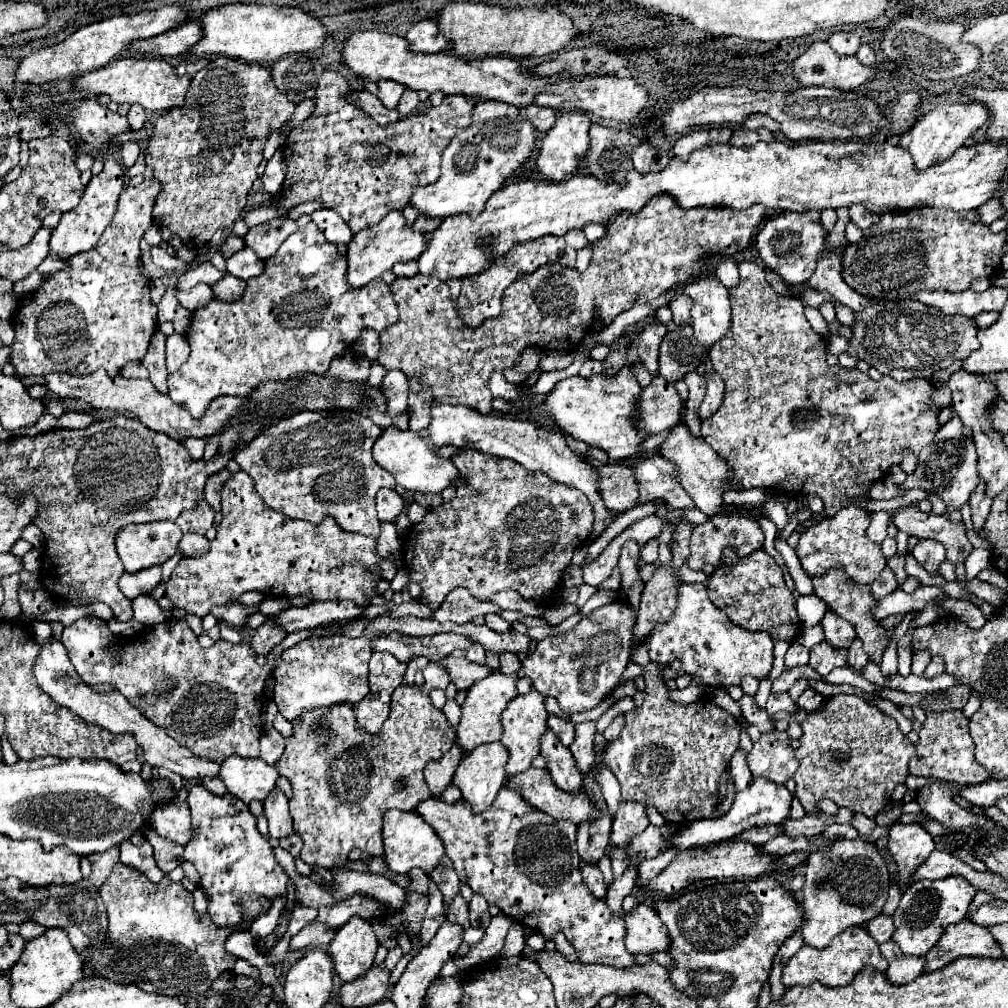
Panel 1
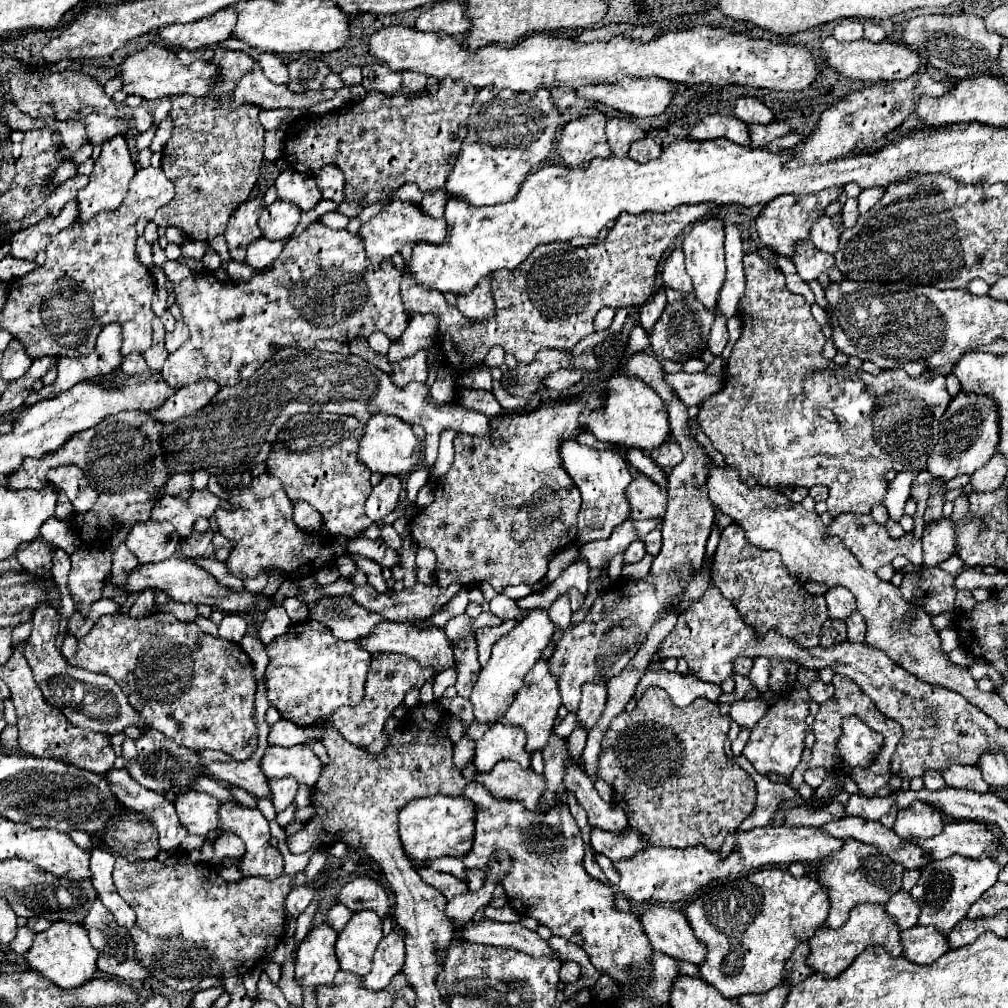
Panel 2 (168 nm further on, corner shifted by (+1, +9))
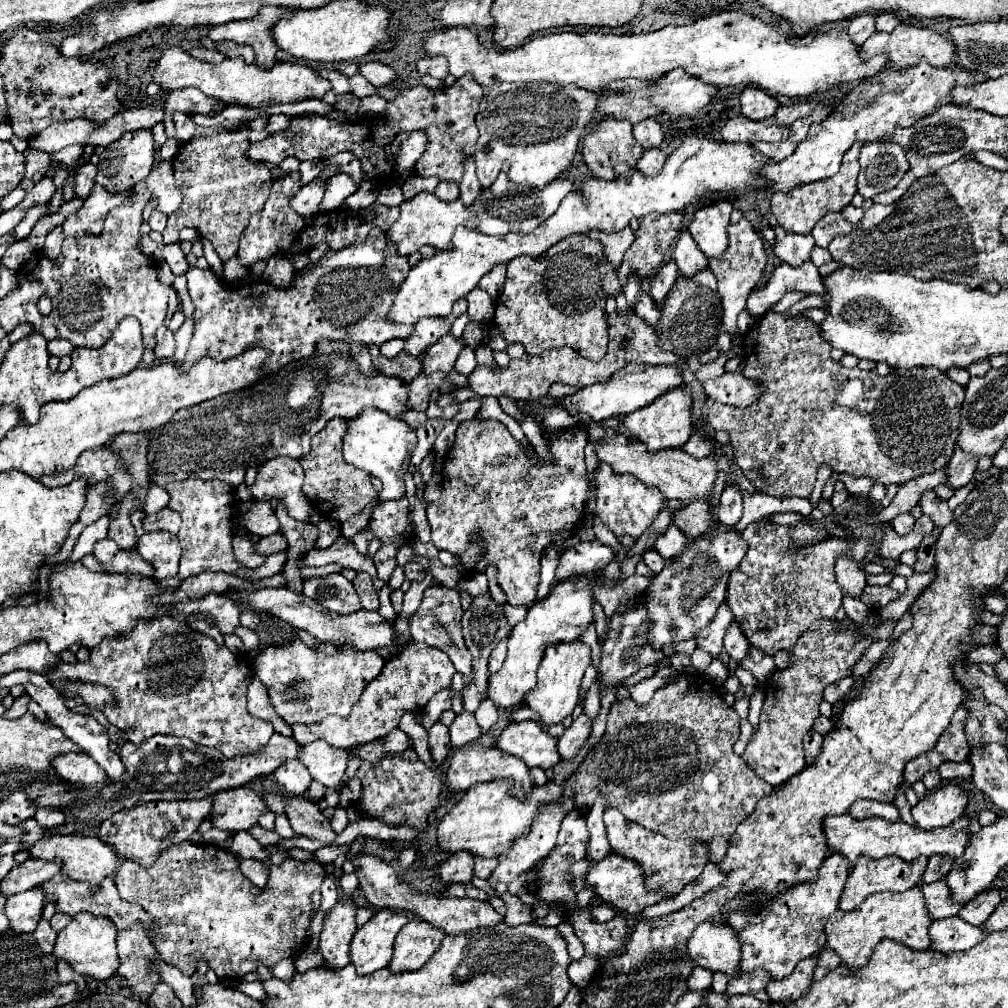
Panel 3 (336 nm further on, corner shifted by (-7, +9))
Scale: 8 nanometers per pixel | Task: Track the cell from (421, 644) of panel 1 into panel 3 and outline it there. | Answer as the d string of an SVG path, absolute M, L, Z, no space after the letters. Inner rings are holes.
M340 573L304 580L302 594L310 596L322 608L336 614L352 614L362 608L352 582L346 580Z

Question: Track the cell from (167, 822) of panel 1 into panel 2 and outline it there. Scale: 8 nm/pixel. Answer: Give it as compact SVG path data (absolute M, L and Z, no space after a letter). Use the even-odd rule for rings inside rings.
M188 790L178 796L174 806L190 834L208 834L218 828L218 804L220 800L210 794Z

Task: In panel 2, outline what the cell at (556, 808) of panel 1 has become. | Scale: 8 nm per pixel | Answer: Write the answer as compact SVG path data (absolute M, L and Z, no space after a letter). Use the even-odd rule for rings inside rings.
M510 760L498 762L490 772L474 774L474 780L482 784L494 798L518 800L528 810L536 810L544 792L544 776L532 768L524 770L520 764Z

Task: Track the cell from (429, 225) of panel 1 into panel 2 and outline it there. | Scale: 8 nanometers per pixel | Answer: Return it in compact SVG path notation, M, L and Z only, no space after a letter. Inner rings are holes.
M434 190L434 192L424 192L424 200L422 200L422 210L432 216L432 218L442 218L444 216L444 206L448 202L446 190Z

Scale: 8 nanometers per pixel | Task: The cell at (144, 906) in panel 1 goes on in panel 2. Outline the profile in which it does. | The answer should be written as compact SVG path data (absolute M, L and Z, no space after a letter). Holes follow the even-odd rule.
M179 851L178 856L170 856L164 862L128 862L118 858L114 864L114 886L118 894L134 908L138 920L130 930L134 940L136 958L150 970L154 980L164 982L176 992L196 990L200 980L206 976L232 978L256 968L264 958L268 958L286 934L288 914L284 910L284 900L294 886L294 876L282 874L278 880L262 880L258 876L242 878L240 882L226 882L220 878L218 870L210 864L188 862L188 855Z

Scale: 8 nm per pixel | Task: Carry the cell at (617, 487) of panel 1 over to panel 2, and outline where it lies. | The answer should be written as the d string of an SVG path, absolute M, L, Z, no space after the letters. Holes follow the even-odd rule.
M632 474L632 484L626 488L634 520L656 518L664 520L668 506L668 490L652 482L644 474Z

